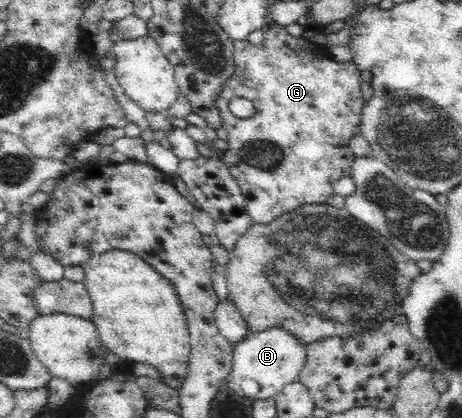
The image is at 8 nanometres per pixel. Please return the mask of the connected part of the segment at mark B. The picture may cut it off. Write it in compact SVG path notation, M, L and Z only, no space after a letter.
M273 327L263 332L249 333L233 344L233 367L226 385L238 396L250 396L256 401L273 398L286 384L299 380L306 359L306 344L286 329Z

